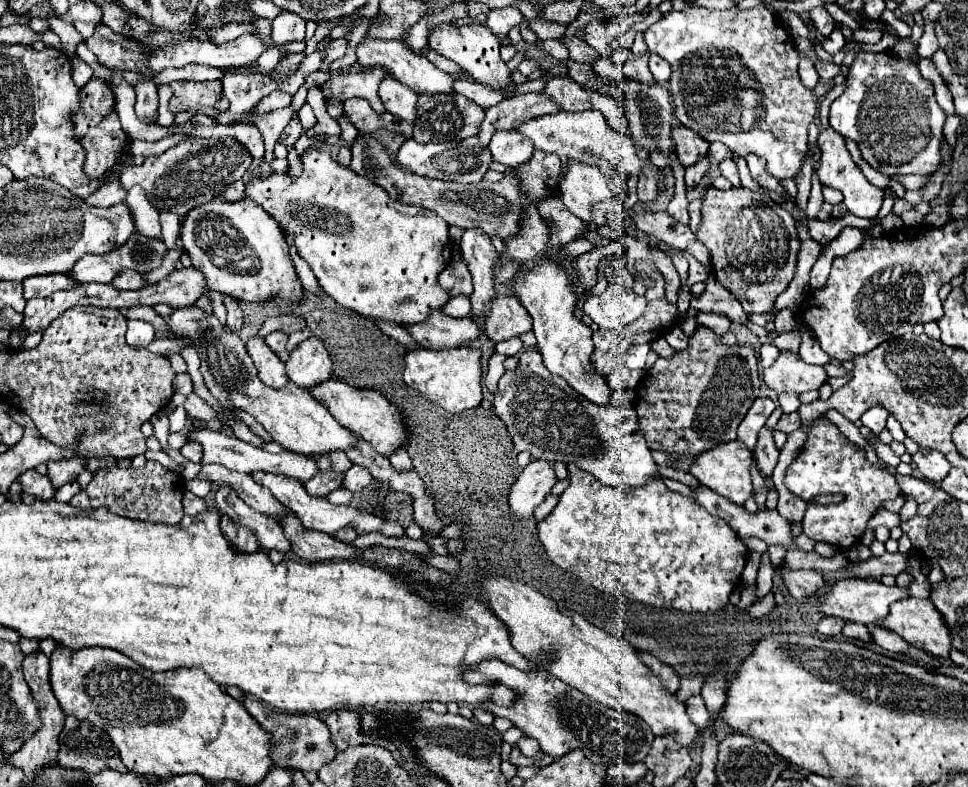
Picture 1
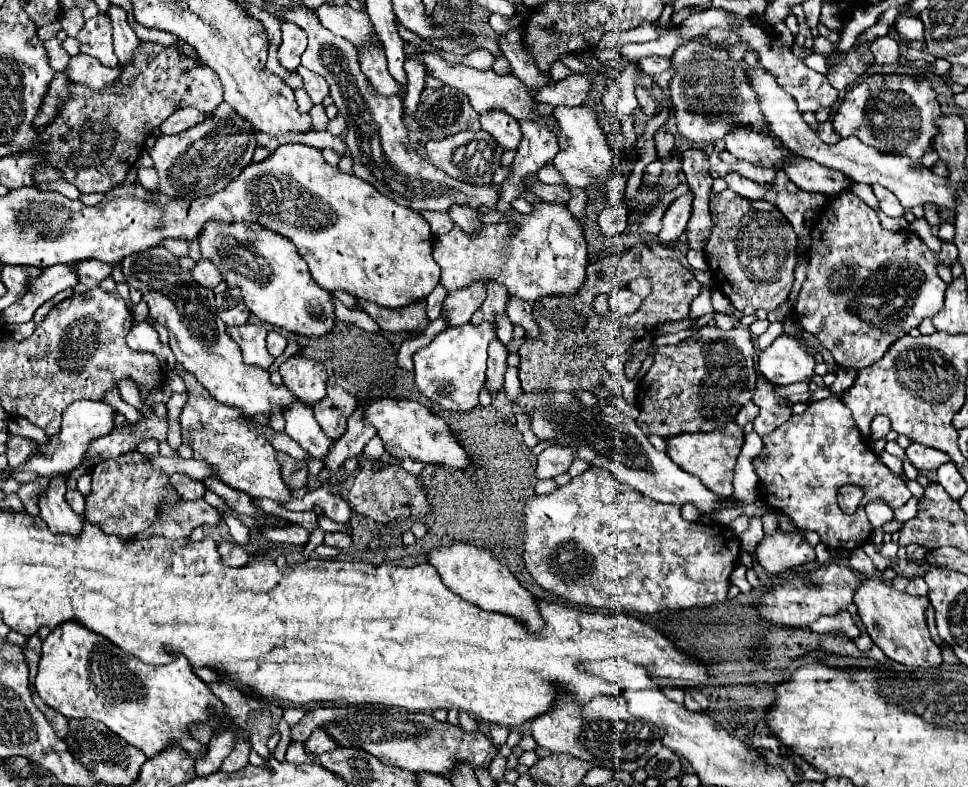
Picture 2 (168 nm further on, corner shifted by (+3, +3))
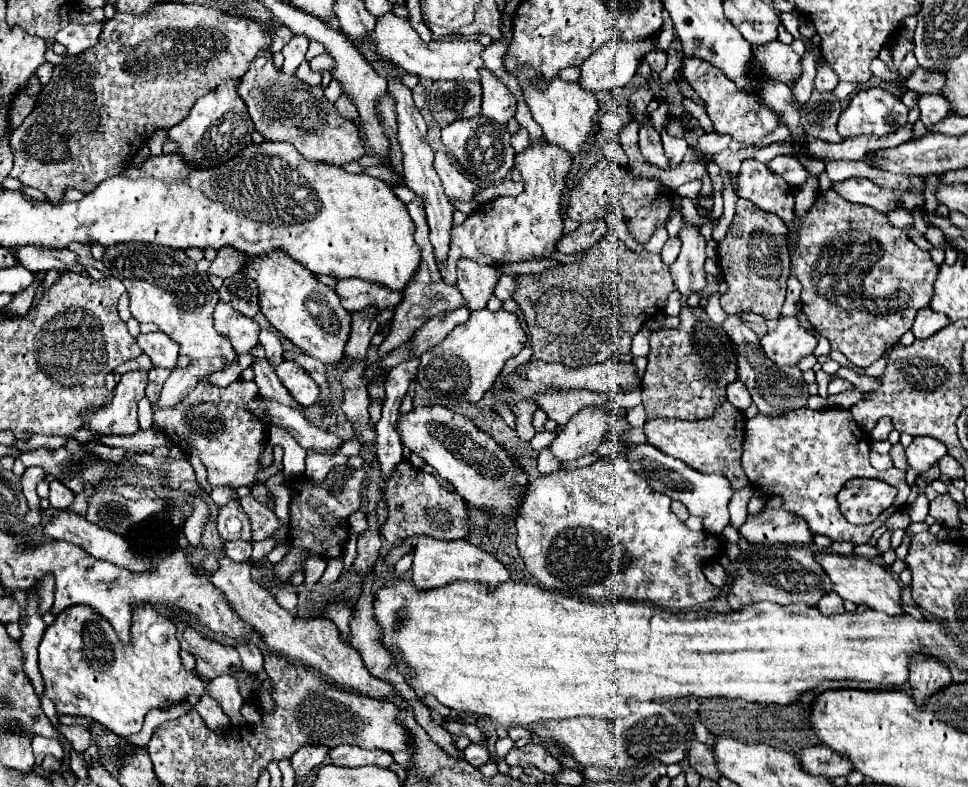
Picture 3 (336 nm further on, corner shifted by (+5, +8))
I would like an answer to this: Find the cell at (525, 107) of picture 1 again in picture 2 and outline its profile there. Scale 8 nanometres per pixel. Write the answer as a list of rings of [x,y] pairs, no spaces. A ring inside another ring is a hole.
[[[574,73],[564,81],[542,87],[542,91],[538,93],[538,101],[550,103],[554,107],[582,105],[588,99],[590,89],[592,89],[592,81],[586,75],[576,75]]]

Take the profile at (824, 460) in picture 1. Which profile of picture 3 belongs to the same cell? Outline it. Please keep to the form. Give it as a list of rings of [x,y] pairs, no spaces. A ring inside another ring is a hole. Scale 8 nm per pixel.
[[[804,406],[792,414],[784,414],[784,418],[768,418],[758,414],[746,422],[742,468],[758,492],[766,496],[780,496],[784,510],[804,518],[814,534],[822,534],[832,540],[864,544],[894,510],[906,506],[906,498],[910,494],[904,470],[888,468],[880,472],[870,464],[868,442],[870,436],[864,434],[860,426],[856,426],[852,412],[844,408],[810,410]],[[852,478],[876,478],[888,482],[898,490],[894,504],[870,524],[850,524],[838,510],[836,494]]]

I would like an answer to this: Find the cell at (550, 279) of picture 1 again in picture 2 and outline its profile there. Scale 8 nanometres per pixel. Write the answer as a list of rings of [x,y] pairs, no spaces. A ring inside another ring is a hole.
[[[532,203],[530,213],[518,213],[518,211],[508,211],[502,213],[498,223],[484,223],[480,233],[464,233],[458,225],[452,227],[450,233],[438,237],[434,241],[434,251],[432,251],[436,263],[442,267],[442,287],[446,287],[448,293],[458,291],[462,287],[468,287],[470,283],[478,279],[494,279],[502,283],[510,295],[516,295],[528,303],[534,303],[540,297],[546,295],[574,295],[578,293],[580,285],[584,283],[586,277],[586,241],[582,233],[580,221],[568,211],[566,203]]]

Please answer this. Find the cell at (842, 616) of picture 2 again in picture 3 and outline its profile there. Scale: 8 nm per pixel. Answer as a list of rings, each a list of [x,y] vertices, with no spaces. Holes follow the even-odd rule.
[[[836,592],[820,598],[820,602],[818,602],[816,608],[818,608],[824,616],[832,616],[832,614],[842,614],[842,612],[846,612],[846,610],[844,610],[844,600],[842,600]]]

